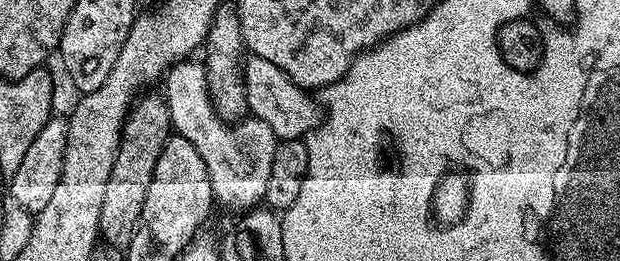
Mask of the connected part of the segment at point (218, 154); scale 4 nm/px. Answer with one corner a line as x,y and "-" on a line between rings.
178,61
166,70
163,76
165,91
163,98
169,107
169,122
172,130
178,135
187,137
199,157
203,157
203,165
207,165
207,177
211,177
211,189
214,200
218,204
226,203
234,207
237,213
244,213
260,204
267,193
267,180
271,177
271,160
275,158
275,149
278,140
275,133
271,133
270,127
263,121
252,117
242,117
236,121
220,119
213,102
209,96
209,86
205,76
204,62
189,63
193,61

